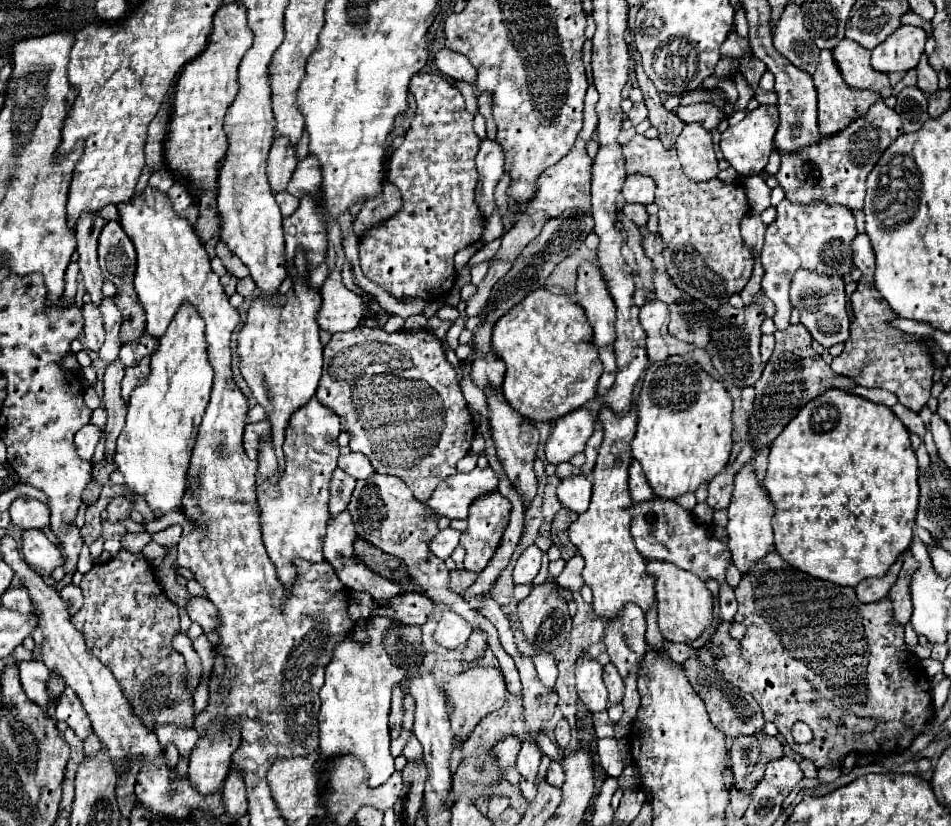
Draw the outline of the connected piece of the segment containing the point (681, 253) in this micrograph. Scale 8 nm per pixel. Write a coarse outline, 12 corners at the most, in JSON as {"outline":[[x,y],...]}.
{"outline":[[634,135],[626,173],[656,183],[670,281],[708,307],[754,267],[740,183],[690,181],[674,147]]}

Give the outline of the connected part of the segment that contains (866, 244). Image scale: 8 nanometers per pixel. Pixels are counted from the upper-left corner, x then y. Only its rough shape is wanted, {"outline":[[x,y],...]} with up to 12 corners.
{"outline":[[868,235],[854,239],[862,271],[854,321],[830,367],[858,385],[888,389],[920,411],[934,357],[926,337],[890,325],[874,287]]}

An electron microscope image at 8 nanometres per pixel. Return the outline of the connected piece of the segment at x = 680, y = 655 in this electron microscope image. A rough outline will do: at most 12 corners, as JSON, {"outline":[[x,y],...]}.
{"outline":[[664,643],[672,661],[684,663],[694,649],[684,643]]}

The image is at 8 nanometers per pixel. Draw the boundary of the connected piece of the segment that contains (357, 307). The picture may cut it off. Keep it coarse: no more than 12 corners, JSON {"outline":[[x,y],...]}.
{"outline":[[340,227],[330,231],[330,275],[320,289],[318,325],[328,333],[356,329],[366,309],[340,277]]}

